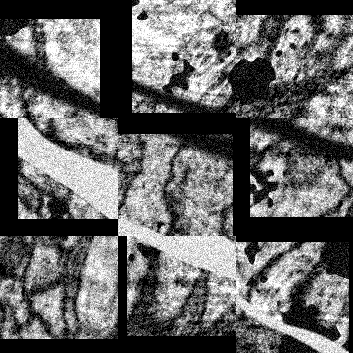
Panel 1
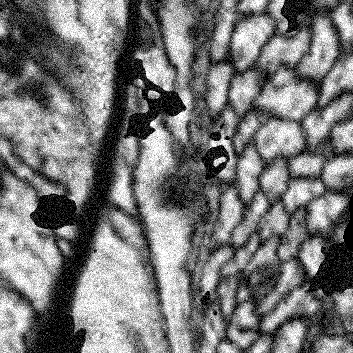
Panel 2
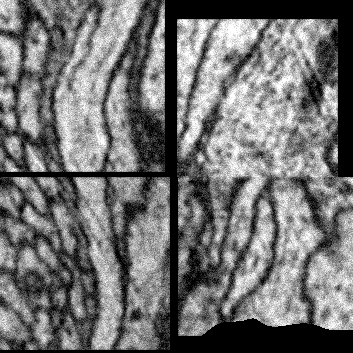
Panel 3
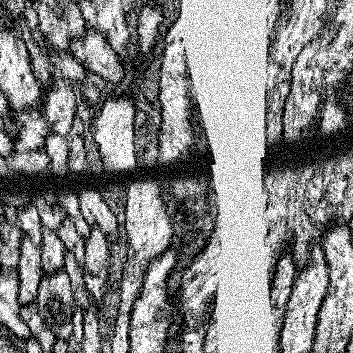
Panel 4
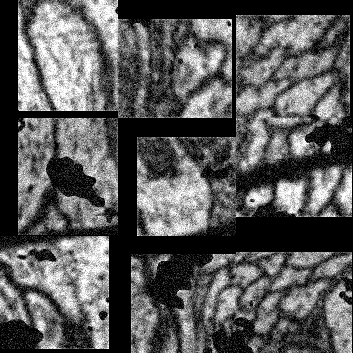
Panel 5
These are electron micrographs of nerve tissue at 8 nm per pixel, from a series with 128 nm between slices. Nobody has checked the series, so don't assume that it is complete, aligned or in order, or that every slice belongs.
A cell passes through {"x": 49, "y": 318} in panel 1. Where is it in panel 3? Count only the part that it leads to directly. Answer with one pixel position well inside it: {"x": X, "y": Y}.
{"x": 70, "y": 341}

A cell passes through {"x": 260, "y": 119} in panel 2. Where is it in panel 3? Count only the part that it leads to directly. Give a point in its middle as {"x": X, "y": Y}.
{"x": 13, "y": 146}

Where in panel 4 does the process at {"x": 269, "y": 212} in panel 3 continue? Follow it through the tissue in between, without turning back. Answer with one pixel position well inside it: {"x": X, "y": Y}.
{"x": 308, "y": 290}

